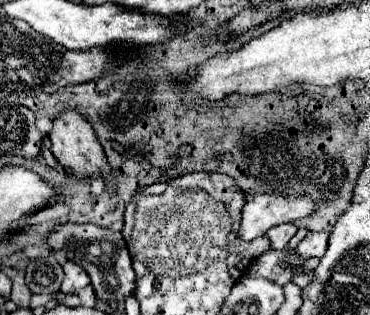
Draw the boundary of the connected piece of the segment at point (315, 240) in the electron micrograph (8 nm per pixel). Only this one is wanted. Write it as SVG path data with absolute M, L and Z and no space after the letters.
M308 232L306 238L290 252L302 256L302 258L320 258L326 252L328 246L328 234L326 232Z

